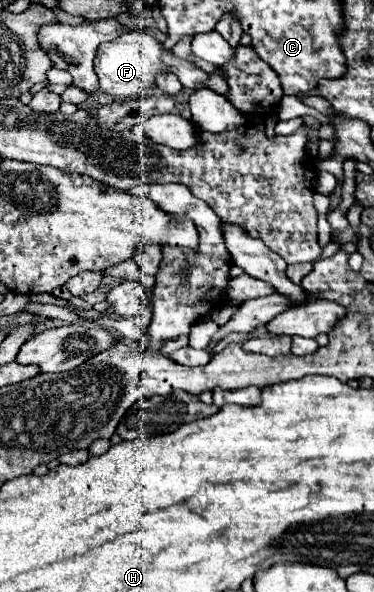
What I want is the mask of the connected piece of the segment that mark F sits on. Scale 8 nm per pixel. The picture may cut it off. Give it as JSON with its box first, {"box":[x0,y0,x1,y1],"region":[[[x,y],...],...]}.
{"box":[94,31,170,101],"region":[[[128,31],[122,33],[122,37],[116,37],[114,41],[106,41],[106,45],[98,47],[96,59],[94,59],[94,71],[100,79],[100,89],[118,101],[130,99],[130,97],[148,97],[156,89],[156,75],[158,73],[170,73],[170,69],[162,63],[162,53],[170,51],[148,35],[146,31]]]}

